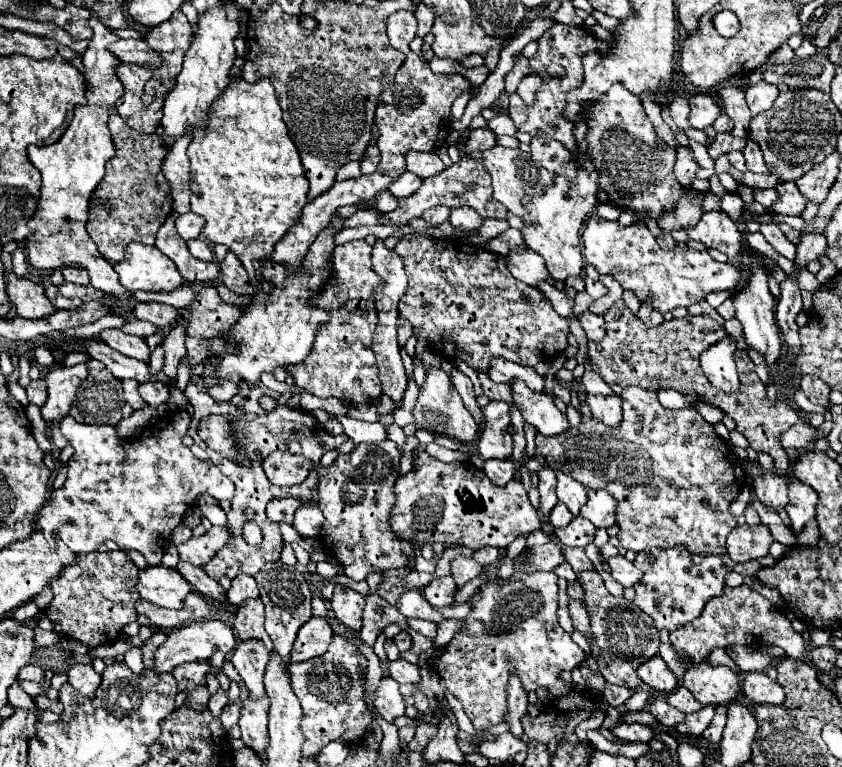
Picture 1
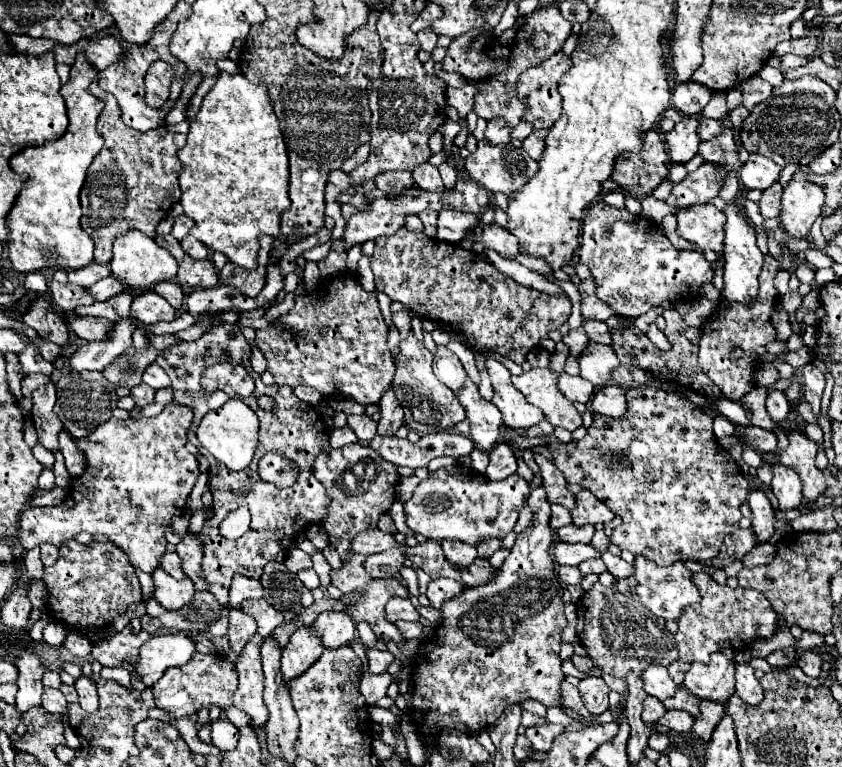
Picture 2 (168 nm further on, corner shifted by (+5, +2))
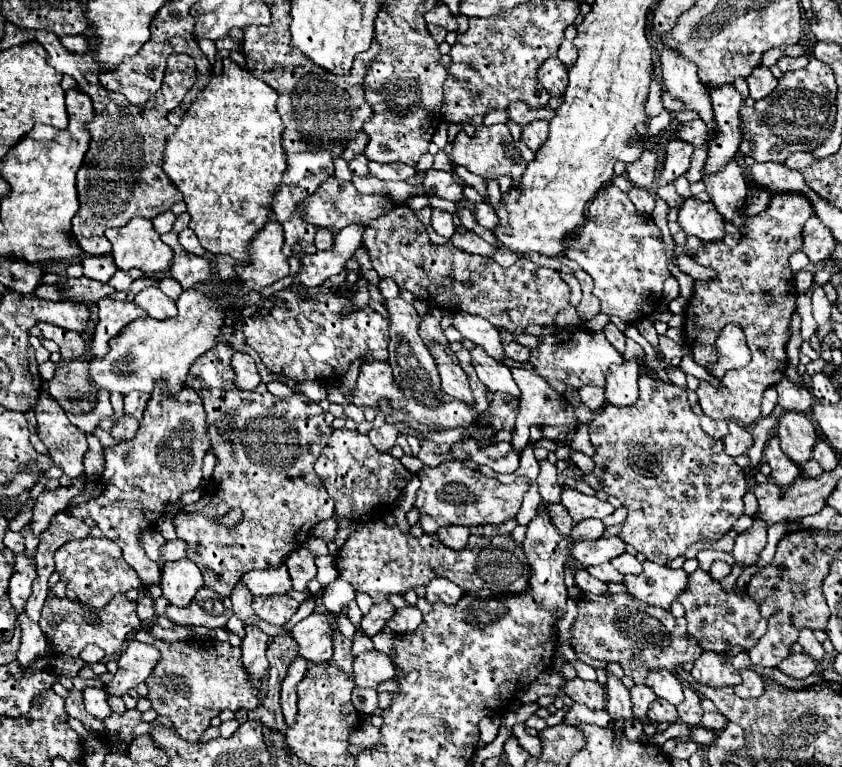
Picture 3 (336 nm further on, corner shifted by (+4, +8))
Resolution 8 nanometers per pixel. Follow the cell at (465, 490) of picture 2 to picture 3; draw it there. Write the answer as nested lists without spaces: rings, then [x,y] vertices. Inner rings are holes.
[[[449,460],[441,462],[435,468],[423,468],[419,472],[421,488],[417,490],[415,508],[419,510],[419,524],[427,534],[435,534],[441,526],[499,526],[507,522],[509,518],[515,518],[515,514],[521,508],[523,494],[529,490],[529,478],[517,476],[513,484],[501,484],[495,478],[483,476],[479,470],[471,470],[463,466],[461,460]]]

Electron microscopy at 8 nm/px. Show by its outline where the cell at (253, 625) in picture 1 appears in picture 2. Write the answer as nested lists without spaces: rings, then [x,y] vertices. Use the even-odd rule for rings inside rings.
[[[246,600],[242,604],[242,610],[246,614],[252,614],[258,622],[258,634],[260,636],[270,636],[274,628],[278,628],[282,622],[284,622],[284,616],[272,608],[266,600]]]

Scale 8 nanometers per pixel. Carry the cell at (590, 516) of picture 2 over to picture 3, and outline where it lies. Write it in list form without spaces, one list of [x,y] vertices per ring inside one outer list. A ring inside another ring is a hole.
[[[565,488],[561,492],[561,504],[569,510],[573,522],[579,522],[585,518],[605,518],[615,510],[609,502],[601,502],[595,496],[587,496],[573,488]]]

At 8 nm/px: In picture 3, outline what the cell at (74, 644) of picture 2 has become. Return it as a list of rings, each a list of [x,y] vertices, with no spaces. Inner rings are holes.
[[[87,644],[81,650],[81,656],[79,658],[83,658],[83,662],[87,662],[87,664],[95,664],[95,662],[103,662],[105,652],[99,646],[95,646],[95,644]]]

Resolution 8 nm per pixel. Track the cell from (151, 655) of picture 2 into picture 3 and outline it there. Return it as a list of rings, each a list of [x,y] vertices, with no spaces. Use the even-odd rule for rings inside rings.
[[[129,640],[125,652],[117,662],[119,668],[113,680],[107,684],[107,692],[115,696],[123,696],[129,688],[137,688],[137,684],[145,682],[151,676],[159,658],[161,652],[155,646],[143,644],[139,640]]]

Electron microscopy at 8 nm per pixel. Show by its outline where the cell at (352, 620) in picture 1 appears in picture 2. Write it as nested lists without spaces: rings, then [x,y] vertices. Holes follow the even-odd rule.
[[[322,612],[312,624],[312,632],[320,636],[324,648],[340,648],[354,640],[356,626],[346,612]]]

